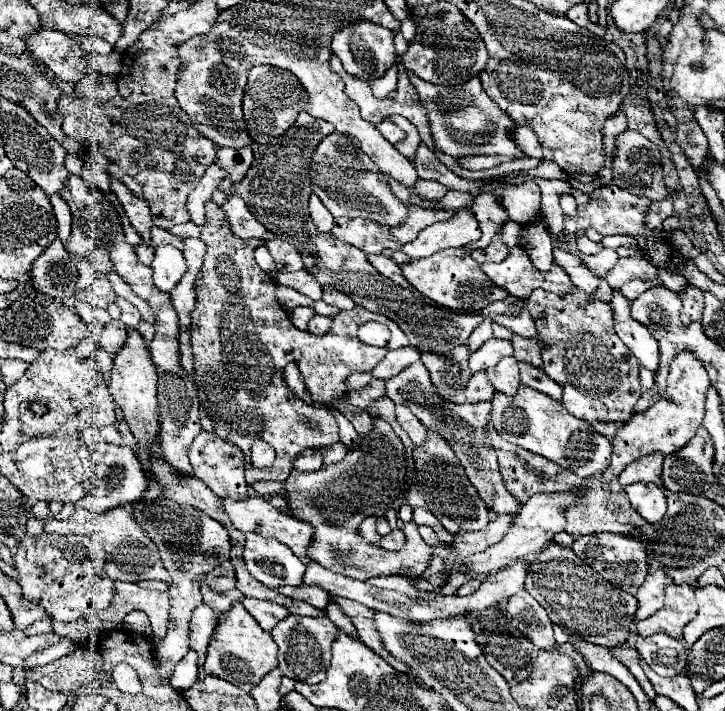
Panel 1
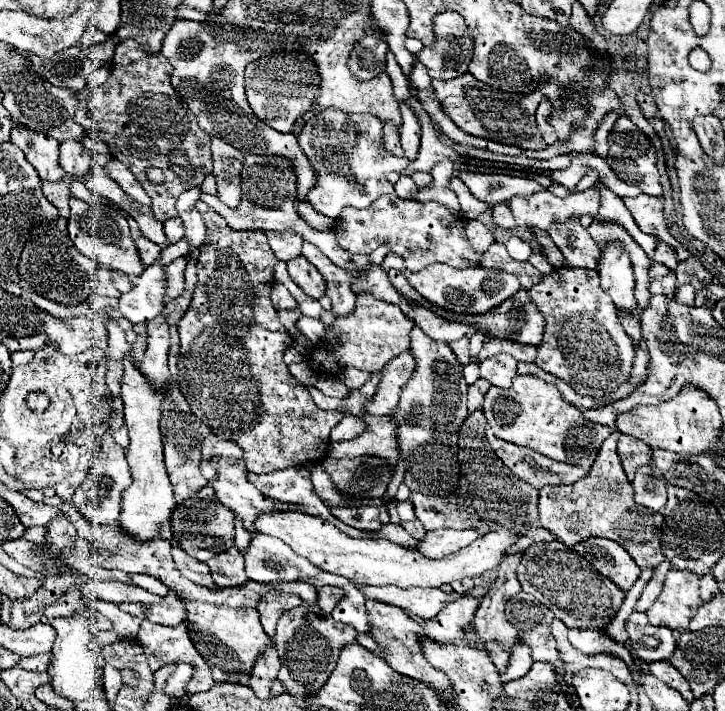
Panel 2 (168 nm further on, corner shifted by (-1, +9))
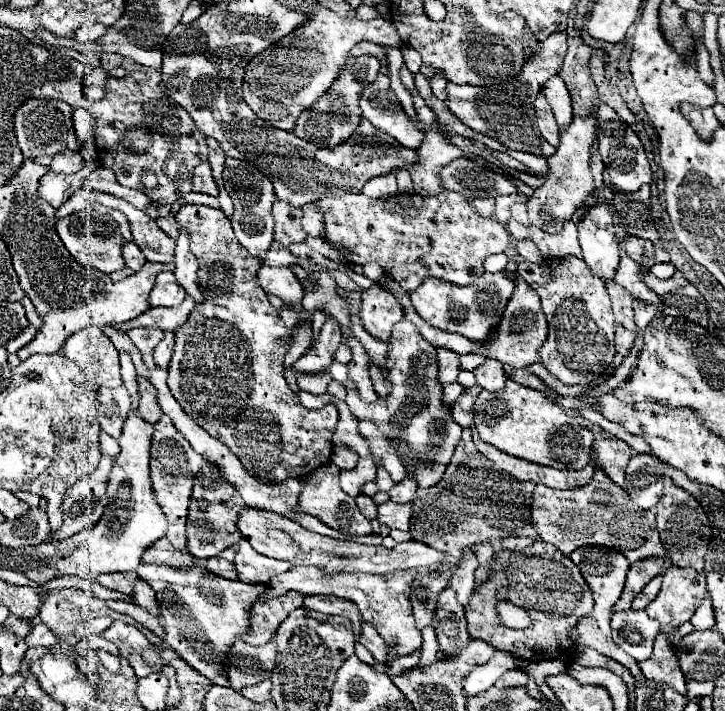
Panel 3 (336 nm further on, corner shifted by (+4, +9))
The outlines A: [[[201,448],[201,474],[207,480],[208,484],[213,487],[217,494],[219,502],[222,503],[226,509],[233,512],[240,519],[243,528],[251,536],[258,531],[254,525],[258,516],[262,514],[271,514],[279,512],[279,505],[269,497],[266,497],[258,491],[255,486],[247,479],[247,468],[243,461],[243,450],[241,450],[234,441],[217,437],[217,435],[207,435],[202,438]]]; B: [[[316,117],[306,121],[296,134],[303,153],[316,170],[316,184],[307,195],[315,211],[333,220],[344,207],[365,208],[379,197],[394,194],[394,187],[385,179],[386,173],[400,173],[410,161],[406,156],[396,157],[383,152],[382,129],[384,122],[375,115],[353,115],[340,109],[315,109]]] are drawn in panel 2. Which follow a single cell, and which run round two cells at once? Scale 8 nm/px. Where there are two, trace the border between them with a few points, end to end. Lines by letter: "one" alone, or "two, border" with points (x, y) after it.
A: one
B: one

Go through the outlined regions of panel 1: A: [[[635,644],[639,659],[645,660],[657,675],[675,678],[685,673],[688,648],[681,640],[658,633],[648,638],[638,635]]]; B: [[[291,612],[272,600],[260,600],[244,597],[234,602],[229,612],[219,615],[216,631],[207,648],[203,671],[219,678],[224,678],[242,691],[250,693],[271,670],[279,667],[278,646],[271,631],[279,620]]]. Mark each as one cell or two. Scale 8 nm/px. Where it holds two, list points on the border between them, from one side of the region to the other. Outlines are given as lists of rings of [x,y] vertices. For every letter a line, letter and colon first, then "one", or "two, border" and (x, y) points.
A: one
B: two, border (241, 601), (243, 607), (270, 633)

